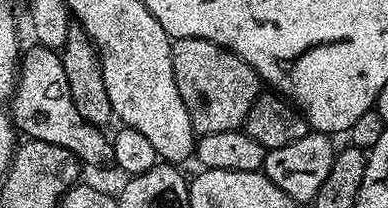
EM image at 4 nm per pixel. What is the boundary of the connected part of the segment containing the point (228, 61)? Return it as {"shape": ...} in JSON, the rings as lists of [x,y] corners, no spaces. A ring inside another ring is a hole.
{"shape":[[[206,39],[176,40],[173,43],[173,72],[179,97],[183,97],[183,105],[198,136],[238,130],[263,91],[263,80],[249,62]]]}

